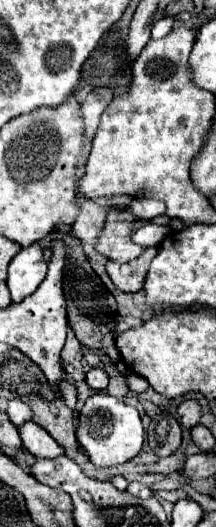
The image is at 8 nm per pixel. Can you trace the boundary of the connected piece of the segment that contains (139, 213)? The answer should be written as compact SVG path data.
M135 198L129 208L139 220L151 220L155 216L165 214L165 204L159 200L149 200L149 198Z

